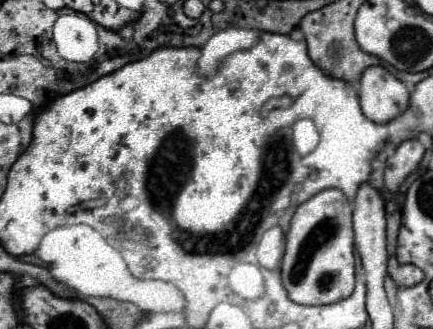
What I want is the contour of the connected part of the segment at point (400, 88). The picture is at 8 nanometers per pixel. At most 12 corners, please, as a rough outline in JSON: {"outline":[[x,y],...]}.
{"outline":[[383,67],[361,77],[365,117],[385,123],[405,113],[409,89]]}

